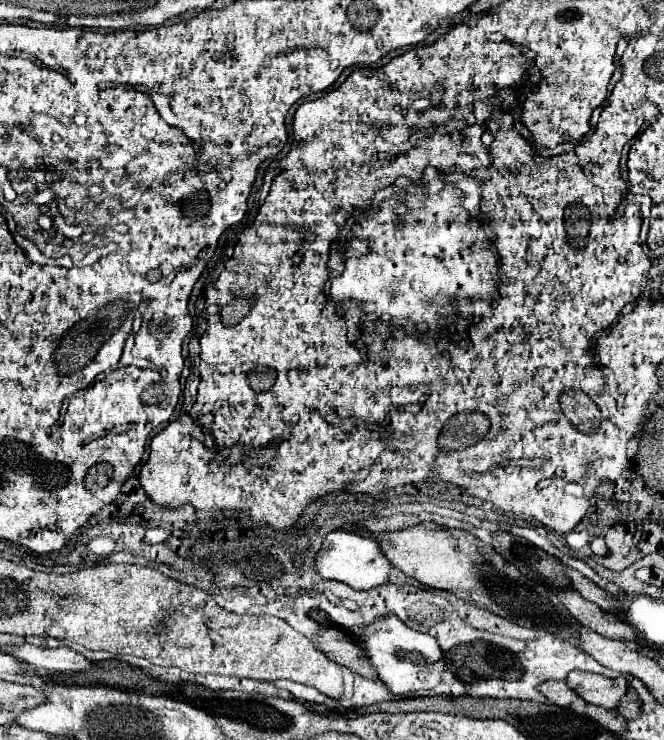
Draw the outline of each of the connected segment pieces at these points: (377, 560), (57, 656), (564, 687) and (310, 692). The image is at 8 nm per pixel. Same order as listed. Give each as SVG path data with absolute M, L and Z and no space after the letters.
M333 531L323 539L323 547L317 553L317 569L323 579L341 581L357 591L387 585L391 581L391 563L385 553L381 553L377 541L347 531Z
M17 645L17 647L3 647L13 657L29 663L37 671L49 671L49 673L83 673L93 667L89 659L73 651L71 647L33 647L33 645Z
M545 681L539 685L539 691L549 699L549 703L559 707L569 707L577 699L577 693L573 693L565 681Z
M279 679L279 681L271 681L275 687L279 689L285 689L289 691L295 699L301 699L301 701L307 701L307 703L315 703L315 705L327 705L327 707L337 707L337 701L331 699L331 697L325 697L323 693L319 693L317 689L313 687L307 687L307 685L301 685L301 683L295 683L295 681L285 681L285 679Z

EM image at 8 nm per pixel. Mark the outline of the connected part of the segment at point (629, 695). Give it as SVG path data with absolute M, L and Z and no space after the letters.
M629 687L629 691L625 693L625 697L619 701L617 711L619 711L627 721L631 721L631 719L635 719L635 717L641 715L641 699L639 699L639 695L635 693L635 689Z

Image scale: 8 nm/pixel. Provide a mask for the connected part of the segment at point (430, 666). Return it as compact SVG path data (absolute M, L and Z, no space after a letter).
M387 615L369 625L361 635L361 647L379 671L379 679L395 695L411 695L419 689L435 689L441 683L441 673L447 669L445 653L437 641L425 633L409 629L395 615Z

